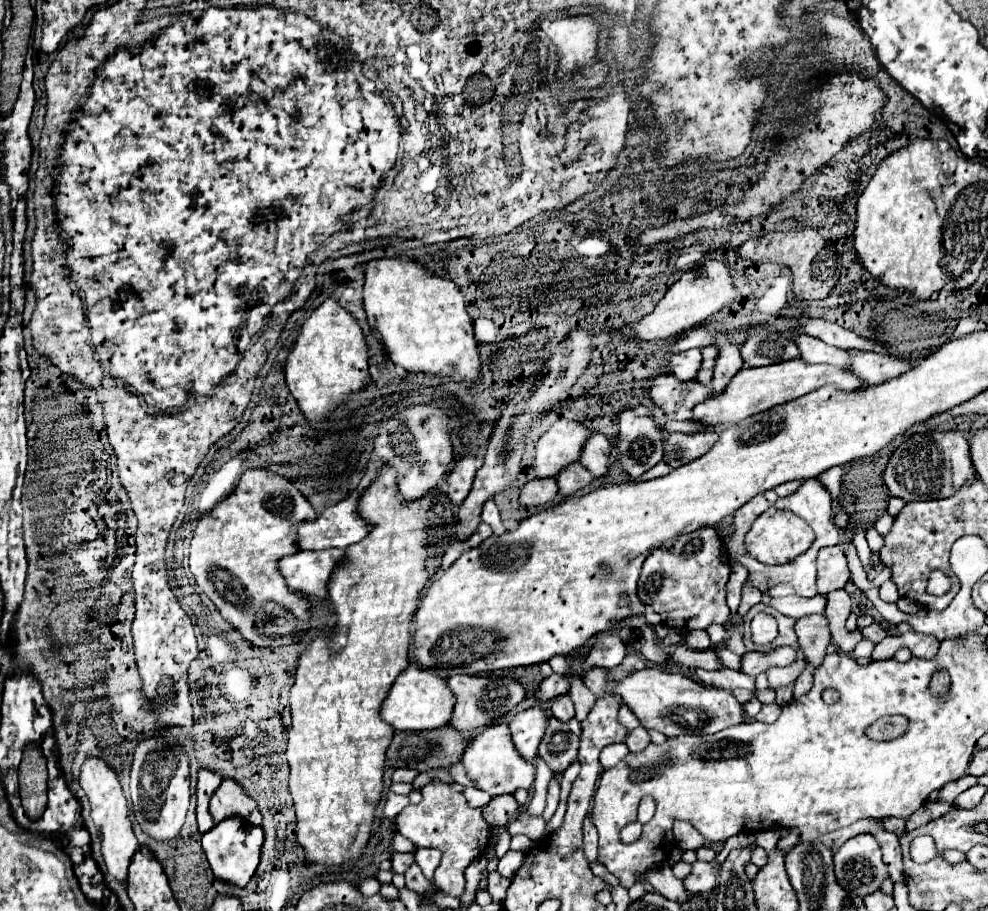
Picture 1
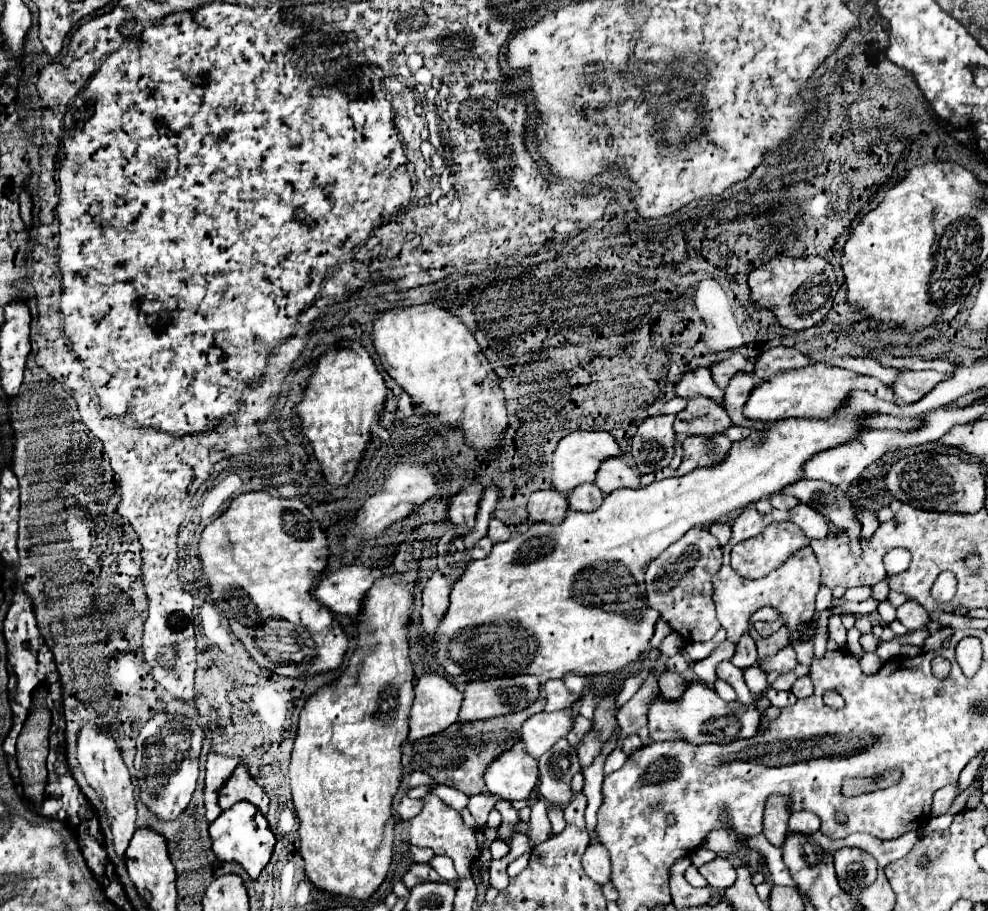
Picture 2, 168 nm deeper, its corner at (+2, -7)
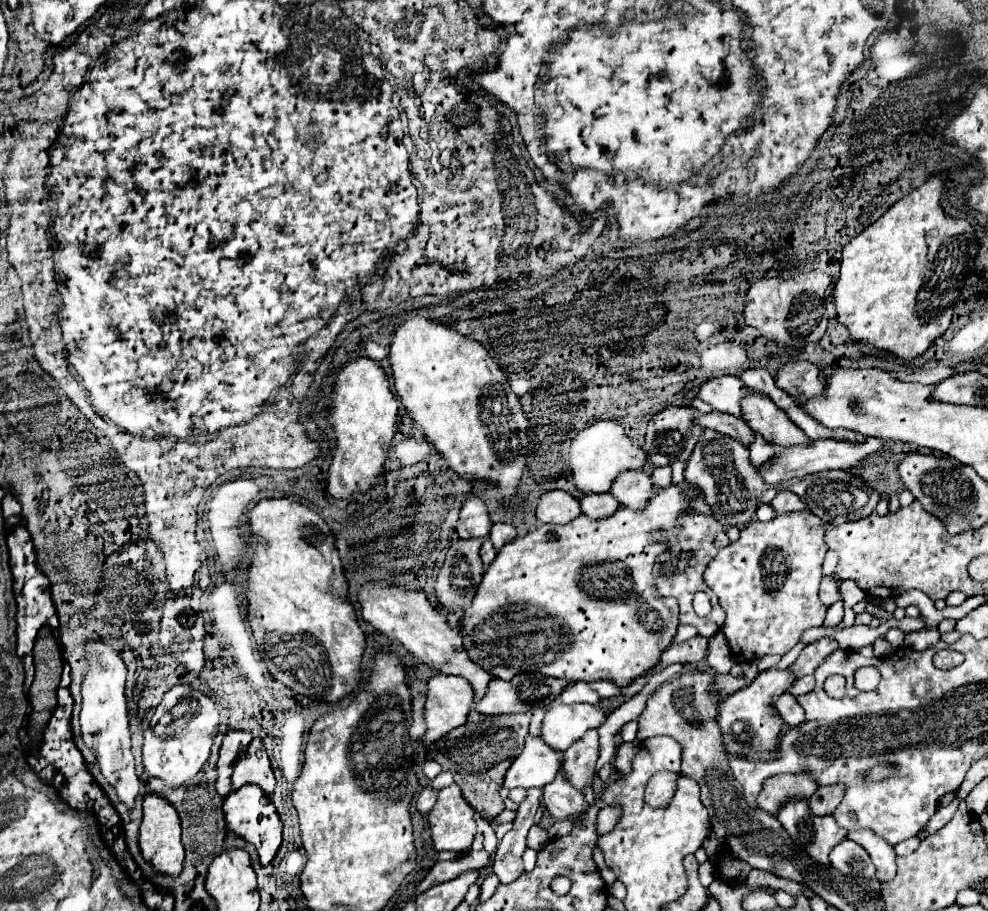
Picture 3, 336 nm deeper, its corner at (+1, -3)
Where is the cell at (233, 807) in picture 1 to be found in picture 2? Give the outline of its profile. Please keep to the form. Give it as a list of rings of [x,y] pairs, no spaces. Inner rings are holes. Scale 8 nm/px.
[[[240,763],[234,769],[234,773],[230,775],[228,783],[222,787],[220,797],[218,797],[218,803],[220,803],[222,809],[230,809],[238,801],[250,801],[256,807],[260,807],[262,813],[268,813],[270,799],[264,793],[264,789],[254,783],[254,779],[252,779],[246,763]]]

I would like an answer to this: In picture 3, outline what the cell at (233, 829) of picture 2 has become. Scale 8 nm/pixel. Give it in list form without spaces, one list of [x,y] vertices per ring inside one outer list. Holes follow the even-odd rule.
[[[245,785],[239,791],[233,791],[229,797],[225,797],[223,813],[225,813],[227,831],[235,833],[235,835],[243,837],[247,843],[251,843],[259,853],[261,865],[269,865],[281,845],[281,821],[279,821],[279,815],[275,811],[269,795],[265,795],[259,787]]]

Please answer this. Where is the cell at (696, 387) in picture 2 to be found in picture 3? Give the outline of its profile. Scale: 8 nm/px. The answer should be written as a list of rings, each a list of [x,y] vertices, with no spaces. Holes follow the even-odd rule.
[[[719,375],[699,385],[697,397],[721,413],[741,415],[739,401],[741,395],[745,395],[745,391],[745,385],[735,375]]]

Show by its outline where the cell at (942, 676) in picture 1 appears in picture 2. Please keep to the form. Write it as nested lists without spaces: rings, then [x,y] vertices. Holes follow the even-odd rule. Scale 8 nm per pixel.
[[[934,657],[934,659],[932,659],[932,673],[934,673],[936,677],[944,679],[944,677],[950,673],[950,663],[948,663],[948,659],[944,659],[944,657]]]

